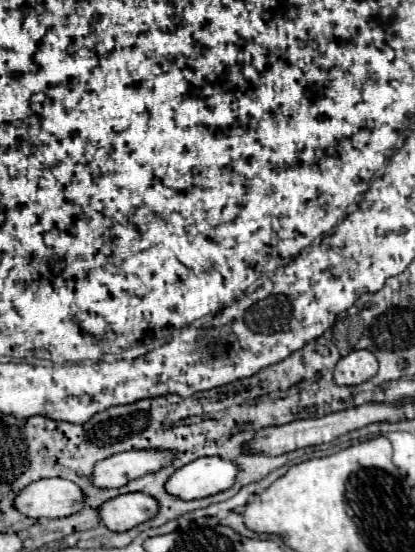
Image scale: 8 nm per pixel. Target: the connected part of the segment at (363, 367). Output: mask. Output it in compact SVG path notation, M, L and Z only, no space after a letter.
M353 350L343 356L335 370L333 378L339 386L357 386L377 374L377 360L369 350Z

